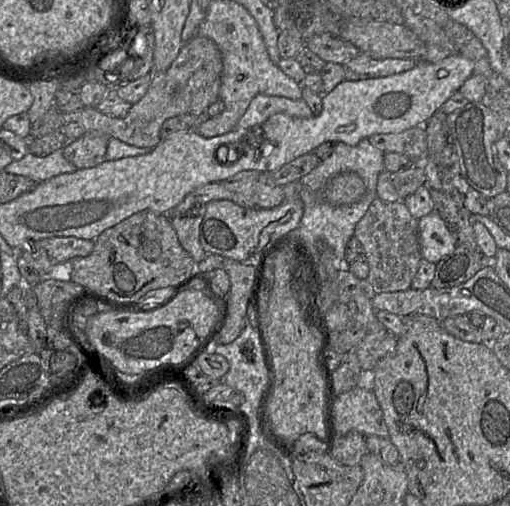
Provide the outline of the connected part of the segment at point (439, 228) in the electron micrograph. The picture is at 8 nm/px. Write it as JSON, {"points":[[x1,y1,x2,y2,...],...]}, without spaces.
{"points":[[437,212,419,218,418,229,421,256,428,262,436,264,459,245]]}

